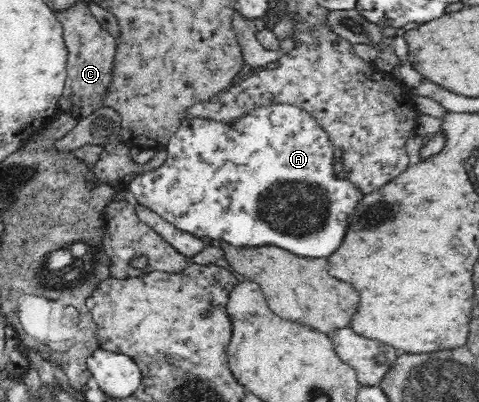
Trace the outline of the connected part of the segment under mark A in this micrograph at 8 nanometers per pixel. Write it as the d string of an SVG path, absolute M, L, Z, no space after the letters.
M273 103L267 106L258 106L252 111L245 113L242 117L235 119L232 123L218 121L210 118L190 118L183 119L177 132L169 138L164 146L167 153L165 162L156 169L137 173L127 181L129 188L128 197L134 203L139 203L149 210L160 214L167 222L173 224L182 231L190 232L195 236L206 239L207 242L217 243L225 241L236 247L253 248L259 246L277 246L296 254L298 257L325 258L331 256L335 250L341 246L351 214L363 200L362 190L357 189L355 183L349 181L342 174L336 174L333 164L335 164L335 147L331 143L329 133L319 125L317 119L307 111L289 103Z

